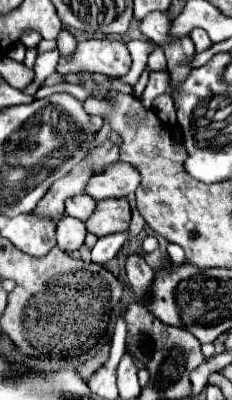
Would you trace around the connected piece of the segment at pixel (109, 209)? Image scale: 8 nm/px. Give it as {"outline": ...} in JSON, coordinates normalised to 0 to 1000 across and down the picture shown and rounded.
{"outline":[[[431,500],[405,535],[371,550],[379,580],[414,590],[457,590],[491,580],[534,580],[560,565],[560,510],[526,500]]]}

